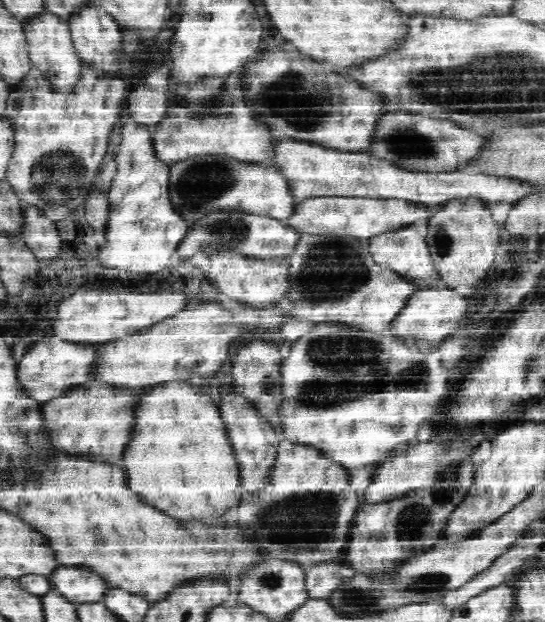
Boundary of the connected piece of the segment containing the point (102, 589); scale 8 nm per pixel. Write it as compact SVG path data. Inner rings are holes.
M82 563L58 568L50 581L51 586L75 604L101 601L110 587L109 582L98 571Z

